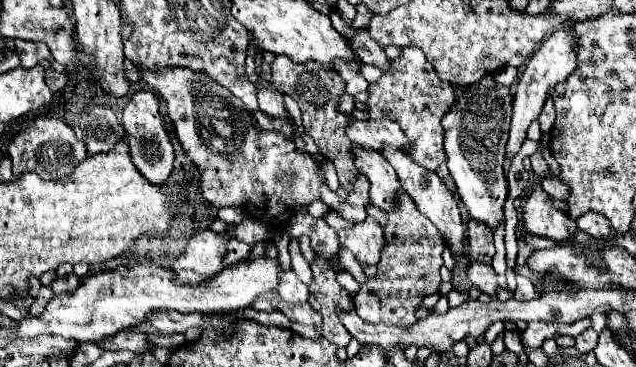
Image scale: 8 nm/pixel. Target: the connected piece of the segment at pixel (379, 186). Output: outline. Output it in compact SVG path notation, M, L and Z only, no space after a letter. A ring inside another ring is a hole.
M356 144L352 146L352 150L356 156L356 168L370 180L370 204L386 212L398 210L396 196L402 190L402 184L396 176L396 170L392 170L390 162L386 162L380 152L364 150Z

